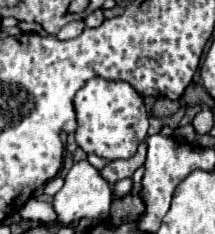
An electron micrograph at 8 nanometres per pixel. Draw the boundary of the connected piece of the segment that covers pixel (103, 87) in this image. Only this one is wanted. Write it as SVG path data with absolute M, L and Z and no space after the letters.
M94 77L74 97L76 107L76 143L86 153L94 153L108 161L134 157L138 145L146 139L148 133L148 113L142 97L134 91L132 85L124 81L108 81Z

